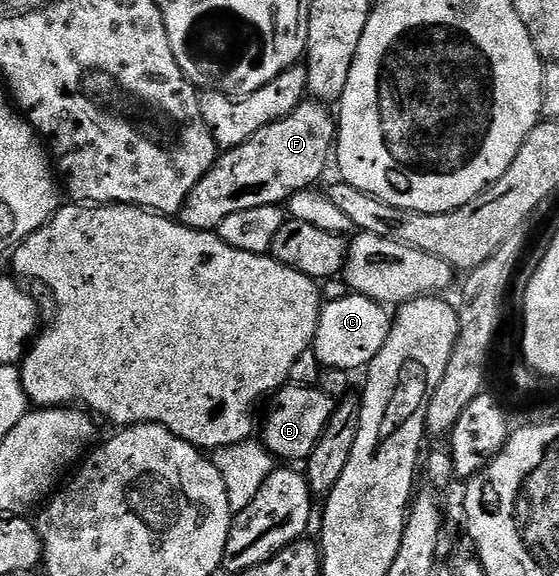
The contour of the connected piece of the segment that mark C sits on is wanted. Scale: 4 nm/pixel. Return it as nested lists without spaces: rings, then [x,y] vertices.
[[[352,293],[337,302],[327,302],[321,308],[312,349],[325,369],[363,370],[375,359],[378,351],[382,351],[391,329],[392,317],[385,306],[360,293]]]

